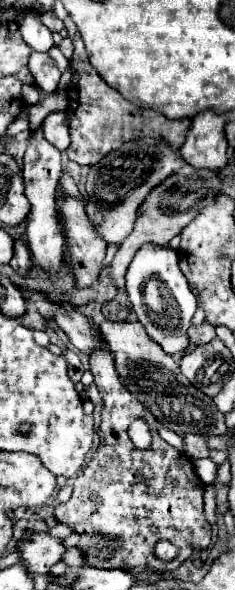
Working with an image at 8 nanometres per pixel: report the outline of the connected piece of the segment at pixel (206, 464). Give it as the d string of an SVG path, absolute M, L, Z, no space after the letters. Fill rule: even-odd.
M206 457L206 459L196 459L196 461L194 461L194 465L196 465L198 475L202 477L202 481L204 481L206 485L208 485L208 483L214 483L218 465L216 465L216 463L214 463L210 457Z

